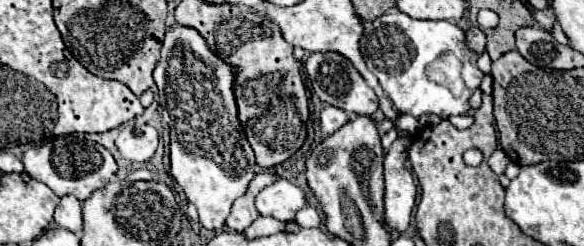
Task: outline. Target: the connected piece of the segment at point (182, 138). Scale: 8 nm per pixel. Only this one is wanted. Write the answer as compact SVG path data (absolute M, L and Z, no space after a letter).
M174 22L162 44L162 58L154 68L154 82L158 86L158 94L168 110L168 126L170 126L170 176L184 190L188 202L192 202L198 210L200 222L208 230L220 230L226 224L226 216L236 198L244 196L250 180L256 176L256 162L246 132L238 120L238 106L234 96L234 80L238 68L226 64L214 50L210 50L204 36L192 28Z

